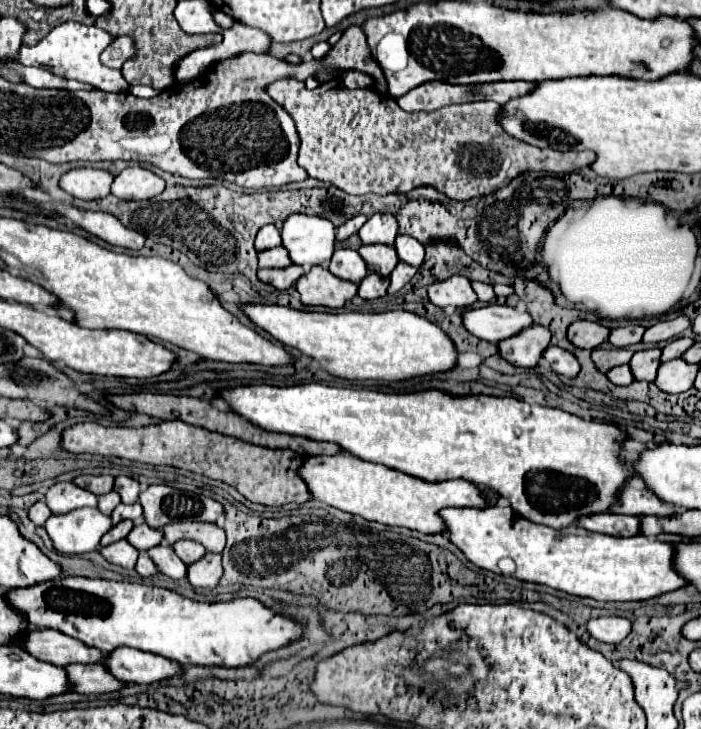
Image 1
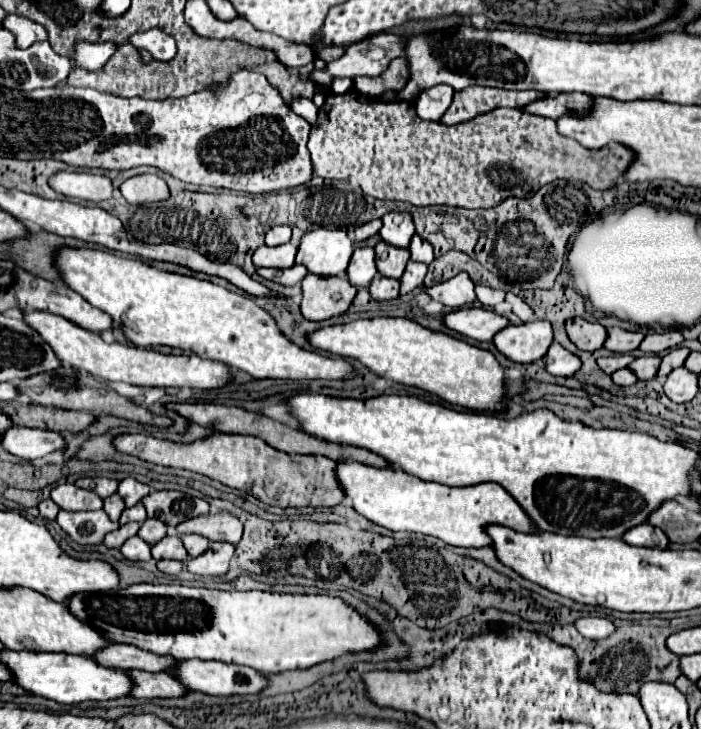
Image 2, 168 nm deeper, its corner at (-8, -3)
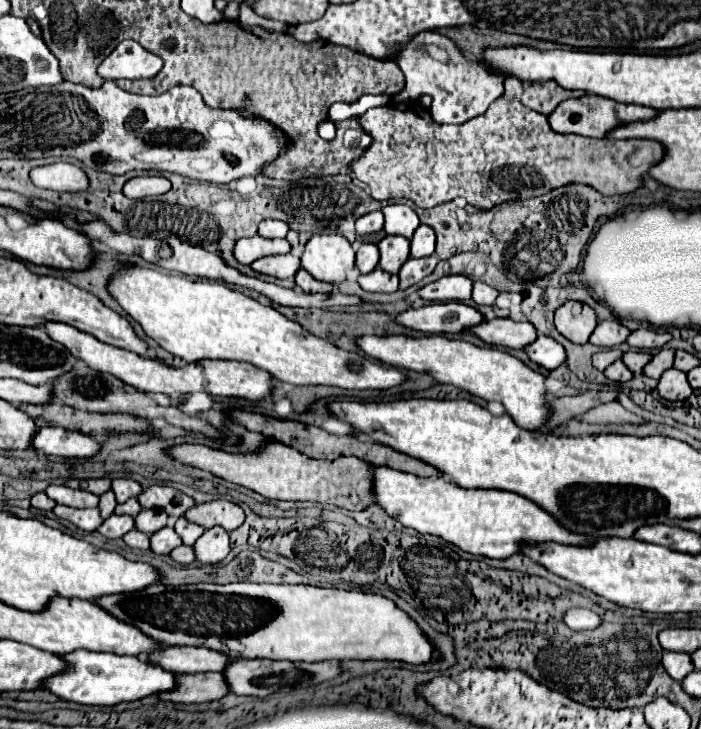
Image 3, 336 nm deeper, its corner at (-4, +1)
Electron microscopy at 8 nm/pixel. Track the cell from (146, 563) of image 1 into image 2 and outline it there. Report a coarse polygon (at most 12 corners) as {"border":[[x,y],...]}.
{"border":[[160,560],[158,570],[164,574],[180,574],[184,562]]}

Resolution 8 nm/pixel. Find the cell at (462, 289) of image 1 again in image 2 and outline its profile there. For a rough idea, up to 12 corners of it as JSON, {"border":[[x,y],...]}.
{"border":[[464,272],[430,286],[432,300],[448,308],[476,300],[474,282]]}

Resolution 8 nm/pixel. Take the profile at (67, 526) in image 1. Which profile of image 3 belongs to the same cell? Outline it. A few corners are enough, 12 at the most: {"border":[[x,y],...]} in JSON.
{"border":[[58,504],[54,514],[80,530],[94,532],[104,522],[98,508]]}

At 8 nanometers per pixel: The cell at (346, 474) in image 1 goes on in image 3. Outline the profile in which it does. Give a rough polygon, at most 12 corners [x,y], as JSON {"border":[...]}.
{"border":[[372,468],[376,504],[464,552],[588,544],[524,496]]}

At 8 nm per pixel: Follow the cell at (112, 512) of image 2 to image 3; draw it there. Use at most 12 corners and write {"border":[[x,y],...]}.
{"border":[[112,490],[100,496],[100,514],[110,518],[116,508]]}

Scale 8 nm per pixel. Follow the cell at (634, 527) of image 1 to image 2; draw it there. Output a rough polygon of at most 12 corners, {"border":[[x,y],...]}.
{"border":[[652,524],[634,526],[622,536],[632,546],[666,550],[668,536]]}

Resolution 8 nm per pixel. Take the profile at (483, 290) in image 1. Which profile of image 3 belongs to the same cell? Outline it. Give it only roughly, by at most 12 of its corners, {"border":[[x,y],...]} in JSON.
{"border":[[474,282],[472,300],[476,304],[492,306],[498,290]]}

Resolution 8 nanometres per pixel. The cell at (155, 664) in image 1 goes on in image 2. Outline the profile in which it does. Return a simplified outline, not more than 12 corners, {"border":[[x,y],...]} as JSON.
{"border":[[184,660],[184,686],[212,696],[260,694],[268,676],[250,666]]}

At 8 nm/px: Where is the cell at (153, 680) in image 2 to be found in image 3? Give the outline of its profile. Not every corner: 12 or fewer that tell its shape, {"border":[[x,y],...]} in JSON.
{"border":[[220,672],[176,674],[158,694],[170,702],[210,702],[228,694]]}

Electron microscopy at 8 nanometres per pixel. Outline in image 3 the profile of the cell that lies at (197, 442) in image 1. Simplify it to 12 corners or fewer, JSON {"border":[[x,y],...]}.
{"border":[[282,442],[230,454],[178,444],[166,454],[272,500],[362,510],[370,464],[312,460]]}

